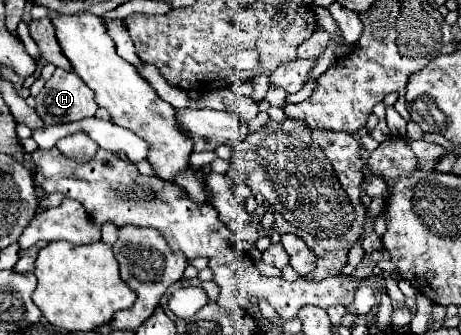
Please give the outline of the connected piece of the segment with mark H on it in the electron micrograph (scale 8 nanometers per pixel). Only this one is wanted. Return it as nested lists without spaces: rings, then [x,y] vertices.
[[[57,68],[37,94],[37,114],[45,124],[73,122],[95,116],[97,104],[93,90],[71,70]]]

